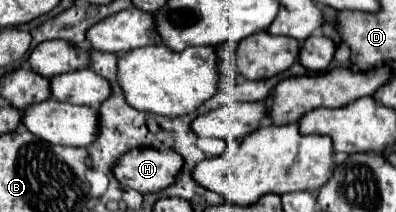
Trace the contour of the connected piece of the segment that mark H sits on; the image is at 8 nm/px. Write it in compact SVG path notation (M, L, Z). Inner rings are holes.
M140 147L126 151L114 165L112 173L124 189L154 193L172 183L182 169L182 157L172 149Z

